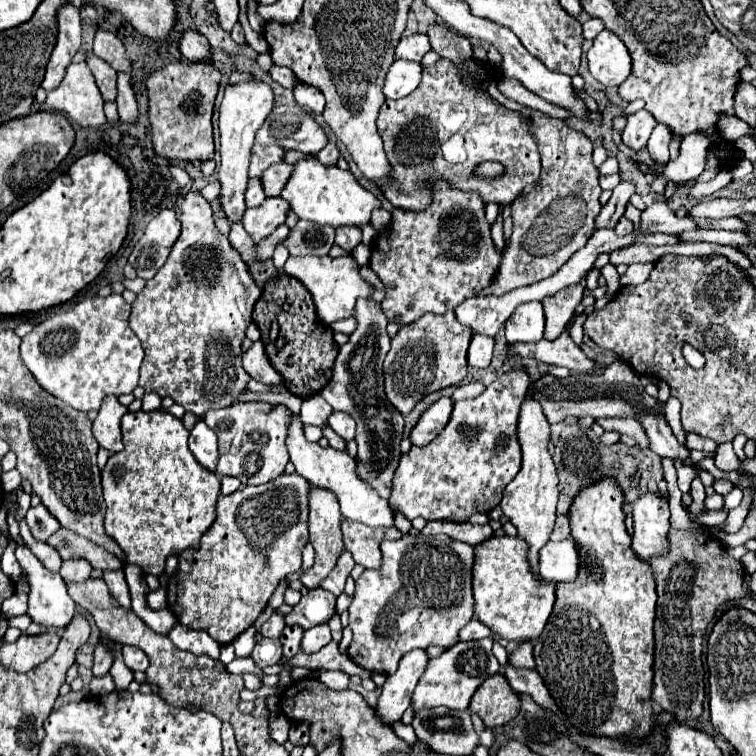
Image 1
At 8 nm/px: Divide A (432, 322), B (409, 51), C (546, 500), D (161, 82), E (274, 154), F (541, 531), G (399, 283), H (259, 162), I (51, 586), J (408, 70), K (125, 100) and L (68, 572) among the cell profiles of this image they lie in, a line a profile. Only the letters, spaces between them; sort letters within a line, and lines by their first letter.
A
B
C F
D
E H
G
I
J
K
L

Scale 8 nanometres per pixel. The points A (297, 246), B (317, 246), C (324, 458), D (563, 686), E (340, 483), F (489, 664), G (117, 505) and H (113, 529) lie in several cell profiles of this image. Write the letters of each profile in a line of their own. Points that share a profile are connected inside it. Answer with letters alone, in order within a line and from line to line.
A B
C E
D
F
G H

